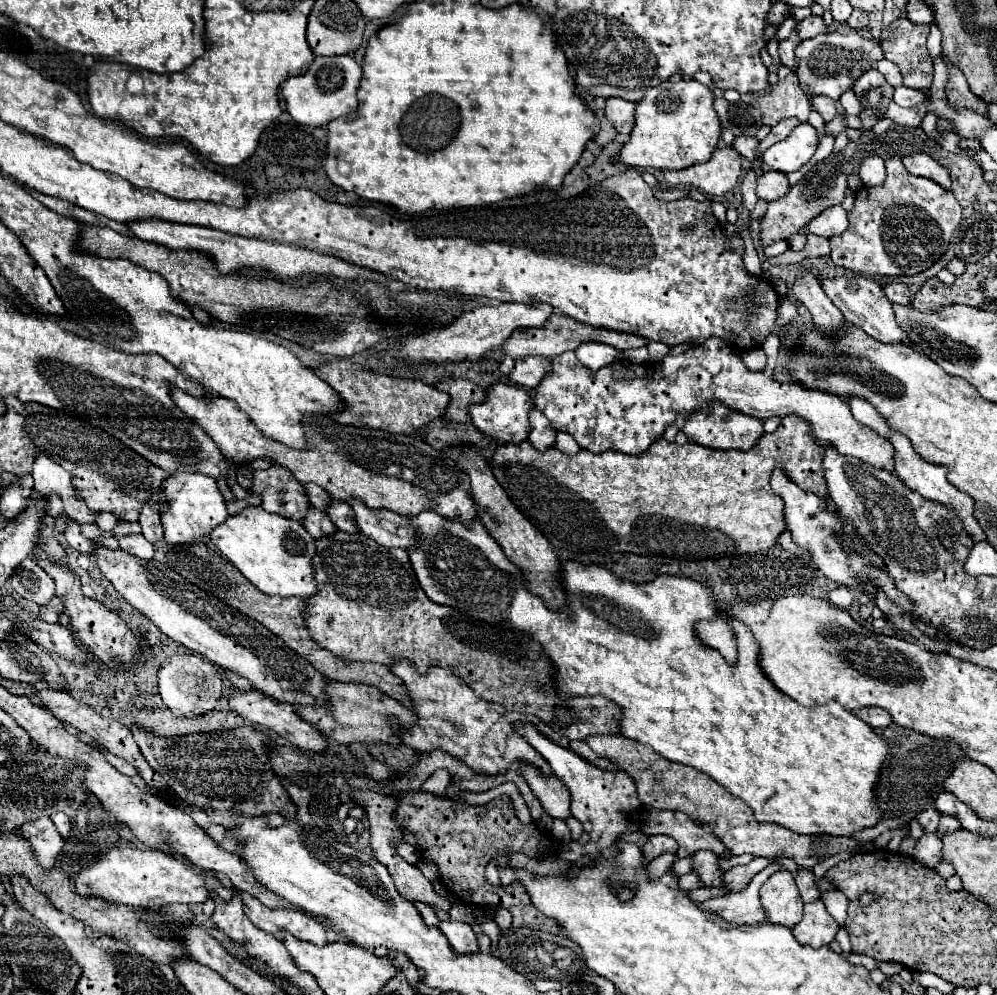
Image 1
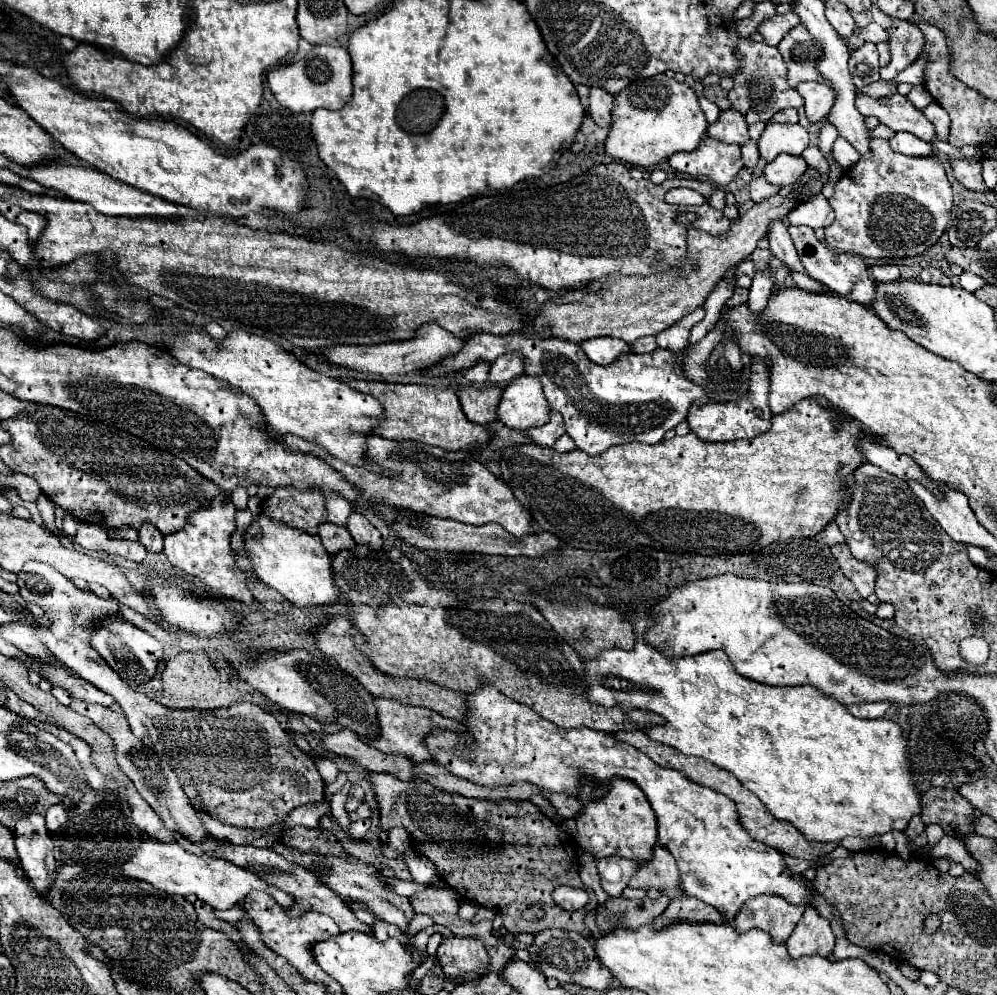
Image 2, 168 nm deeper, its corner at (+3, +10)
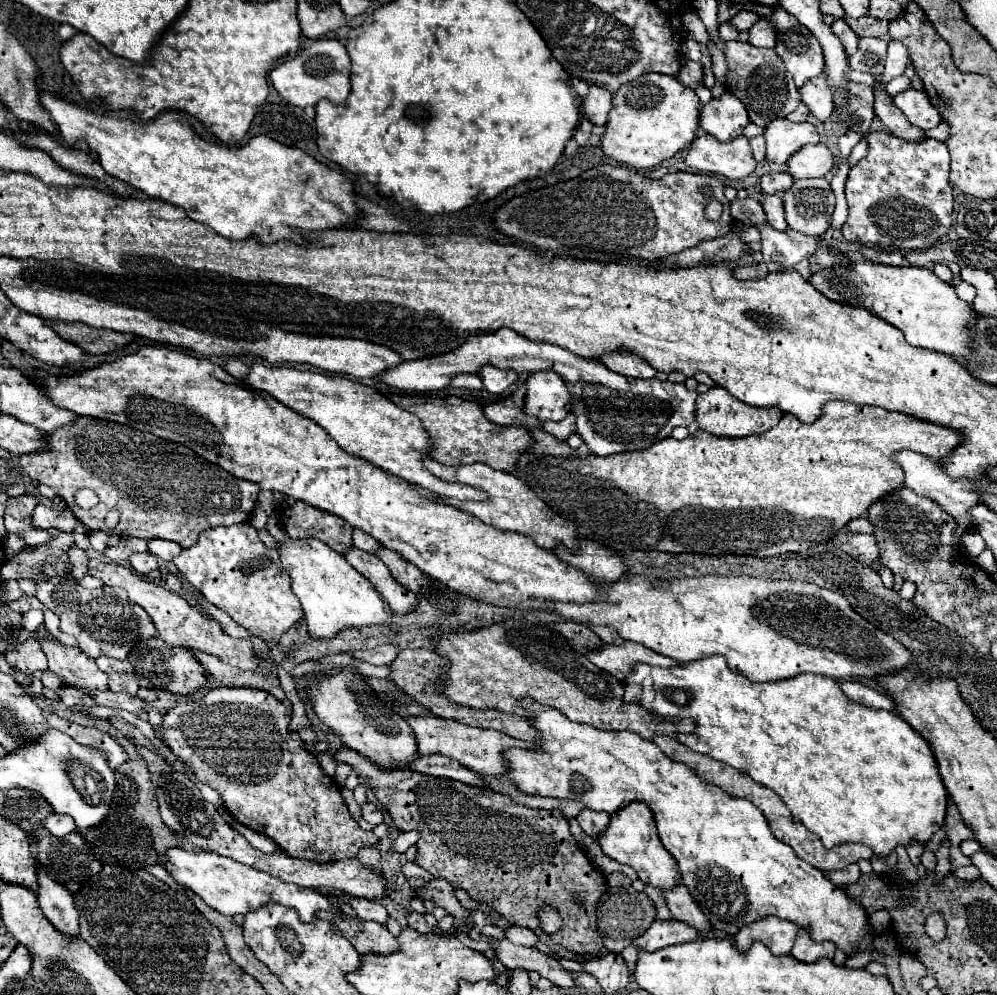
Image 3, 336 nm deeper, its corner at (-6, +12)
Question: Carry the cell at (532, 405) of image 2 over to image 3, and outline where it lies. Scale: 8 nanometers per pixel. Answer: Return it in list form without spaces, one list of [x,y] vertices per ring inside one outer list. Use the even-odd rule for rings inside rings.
[[[538,371],[538,373],[532,373],[526,381],[526,399],[524,399],[524,413],[530,415],[530,417],[536,417],[540,419],[542,423],[544,421],[560,421],[568,415],[570,411],[570,395],[568,395],[568,389],[566,389],[566,383],[552,371]]]

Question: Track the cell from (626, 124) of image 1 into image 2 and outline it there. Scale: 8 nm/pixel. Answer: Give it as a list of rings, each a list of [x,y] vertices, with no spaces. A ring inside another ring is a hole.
[[[599,87],[589,89],[589,115],[599,127],[611,125],[611,107],[613,107],[611,93],[605,93]]]

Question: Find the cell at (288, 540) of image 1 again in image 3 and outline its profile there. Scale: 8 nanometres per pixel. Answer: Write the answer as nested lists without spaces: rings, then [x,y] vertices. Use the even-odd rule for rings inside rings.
[[[286,537],[278,545],[280,569],[292,579],[292,591],[300,599],[312,637],[334,637],[344,627],[390,623],[390,609],[374,585],[358,573],[340,553],[318,539]]]

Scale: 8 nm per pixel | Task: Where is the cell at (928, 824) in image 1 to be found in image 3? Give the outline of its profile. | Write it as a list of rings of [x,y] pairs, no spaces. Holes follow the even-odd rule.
[[[910,841],[910,843],[906,845],[906,853],[908,853],[910,861],[912,861],[914,865],[918,865],[918,863],[920,863],[920,855],[924,853],[924,845],[918,843],[918,841]]]

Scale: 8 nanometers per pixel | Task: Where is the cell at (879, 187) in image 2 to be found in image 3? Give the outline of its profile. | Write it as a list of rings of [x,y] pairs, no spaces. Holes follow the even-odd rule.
[[[870,131],[866,135],[870,145],[868,155],[850,169],[846,181],[846,199],[848,199],[848,221],[842,227],[842,235],[848,241],[862,245],[872,245],[892,251],[914,251],[928,249],[940,237],[944,237],[952,225],[954,209],[954,187],[950,185],[950,153],[944,143],[934,139],[924,139],[924,143],[904,143],[888,131]]]

